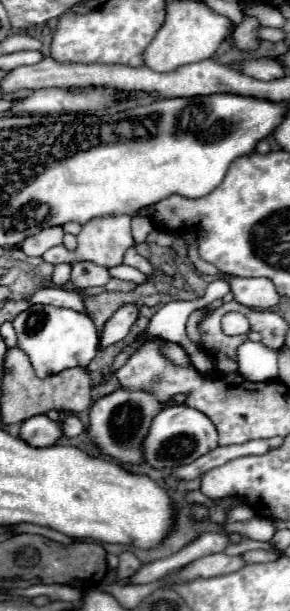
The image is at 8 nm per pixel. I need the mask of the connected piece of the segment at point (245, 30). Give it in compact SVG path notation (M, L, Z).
M244 17L244 23L242 25L232 25L230 37L234 41L234 47L244 49L244 51L258 47L256 29L258 29L258 21L252 19L252 17Z

